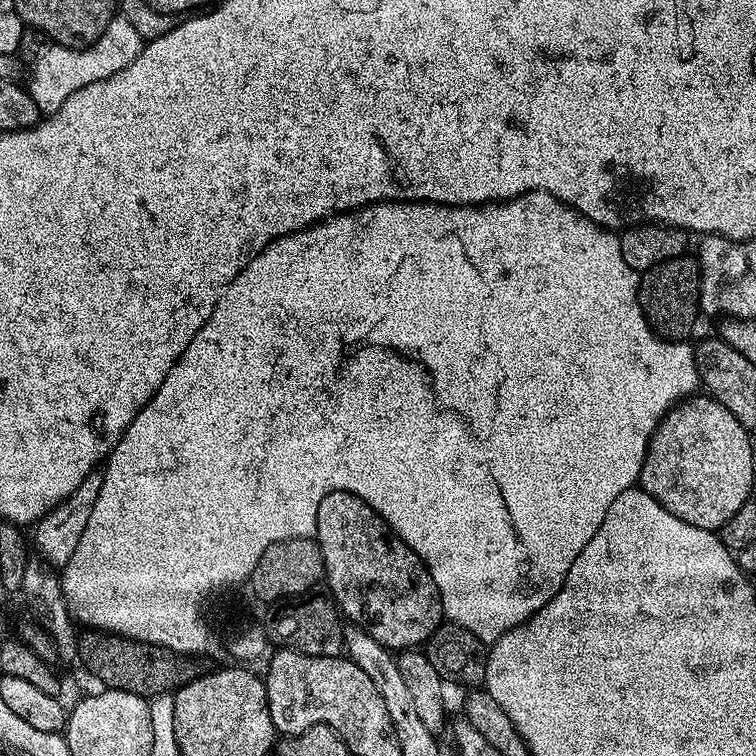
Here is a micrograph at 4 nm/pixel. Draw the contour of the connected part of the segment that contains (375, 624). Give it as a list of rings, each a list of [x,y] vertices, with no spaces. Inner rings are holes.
[[[331,492],[322,498],[318,506],[316,535],[320,553],[324,559],[326,584],[332,587],[331,599],[342,613],[345,621],[358,625],[370,638],[389,650],[412,650],[423,645],[442,623],[440,595],[430,578],[424,560],[406,546],[402,538],[393,534],[392,529],[379,514],[362,498],[349,492]]]

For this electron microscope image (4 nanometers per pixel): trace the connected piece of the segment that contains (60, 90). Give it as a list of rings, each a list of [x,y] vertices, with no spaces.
[[[117,14],[112,17],[110,26],[106,26],[102,38],[98,38],[98,42],[88,48],[67,48],[61,44],[48,47],[42,58],[38,58],[38,62],[31,65],[29,72],[32,73],[26,81],[28,93],[34,98],[41,113],[57,112],[66,102],[66,98],[70,98],[70,94],[90,86],[90,82],[110,78],[110,74],[130,66],[130,62],[134,62],[134,58],[138,58],[138,54],[144,49],[145,43],[138,30],[134,30],[134,26],[130,26],[124,16]]]

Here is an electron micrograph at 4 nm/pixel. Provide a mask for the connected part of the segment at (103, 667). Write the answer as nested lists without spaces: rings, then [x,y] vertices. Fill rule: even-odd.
[[[88,628],[79,633],[76,651],[79,663],[84,663],[85,670],[97,676],[105,689],[129,691],[130,694],[155,698],[167,693],[177,683],[176,664],[172,661],[175,659],[165,649],[157,648],[154,644],[143,645],[139,640],[131,640],[129,636]]]

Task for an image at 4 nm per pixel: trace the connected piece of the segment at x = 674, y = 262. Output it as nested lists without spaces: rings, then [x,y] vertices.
[[[685,254],[678,258],[670,258],[670,262],[662,262],[654,266],[649,272],[640,276],[640,289],[636,295],[640,301],[640,308],[648,323],[652,325],[653,332],[661,338],[683,341],[692,332],[696,324],[696,316],[701,315],[700,310],[700,262],[692,254]]]

